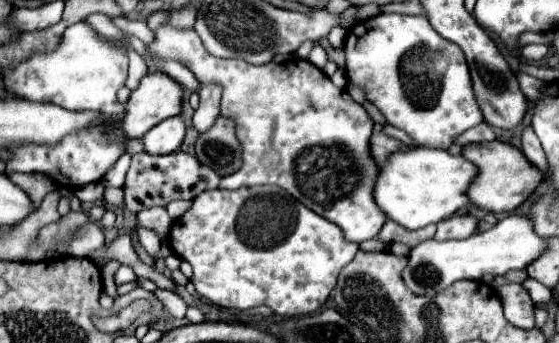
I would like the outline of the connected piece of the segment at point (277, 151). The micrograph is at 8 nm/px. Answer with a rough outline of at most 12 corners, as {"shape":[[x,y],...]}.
{"shape":[[193,29],[147,53],[221,85],[243,165],[271,183],[377,237],[373,121],[305,59],[213,57]]}

